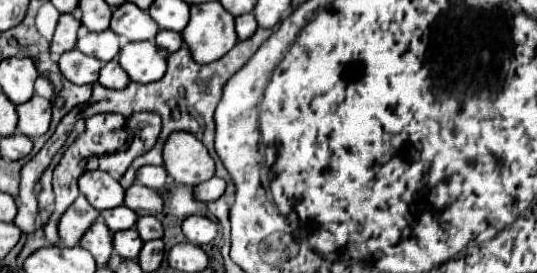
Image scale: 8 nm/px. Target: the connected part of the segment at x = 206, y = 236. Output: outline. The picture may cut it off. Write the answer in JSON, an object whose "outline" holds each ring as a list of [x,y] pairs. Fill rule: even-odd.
{"outline":[[[192,215],[182,223],[182,231],[186,235],[186,239],[194,245],[208,245],[216,233],[218,233],[218,225],[208,219],[208,217],[200,217],[200,215]]]}

